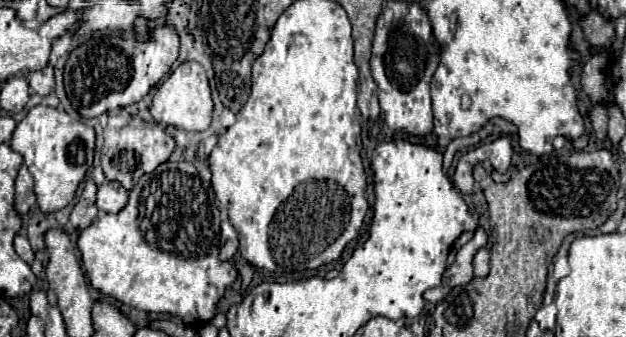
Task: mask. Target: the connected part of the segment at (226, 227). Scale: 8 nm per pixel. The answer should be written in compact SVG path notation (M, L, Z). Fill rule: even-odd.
M224 219L220 227L222 227L222 233L220 233L220 257L222 257L222 261L228 261L238 249L238 233L236 233L236 229L232 227L232 223L228 219Z

